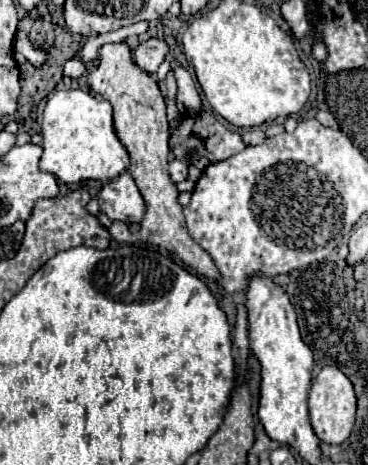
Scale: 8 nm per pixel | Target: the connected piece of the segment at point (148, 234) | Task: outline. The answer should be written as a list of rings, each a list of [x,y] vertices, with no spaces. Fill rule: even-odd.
[[[117,42],[117,44],[103,44],[99,48],[99,66],[87,76],[87,84],[93,92],[101,94],[113,106],[115,134],[129,152],[129,158],[131,158],[129,174],[137,182],[137,188],[147,206],[137,238],[157,244],[161,248],[167,248],[171,254],[179,256],[185,262],[185,266],[193,268],[197,274],[203,274],[211,280],[219,280],[219,272],[213,258],[187,232],[183,208],[177,202],[179,192],[169,178],[169,170],[167,170],[169,152],[171,152],[169,124],[165,116],[165,98],[159,90],[157,80],[133,62],[133,54],[127,42]]]

